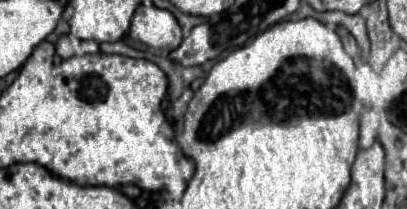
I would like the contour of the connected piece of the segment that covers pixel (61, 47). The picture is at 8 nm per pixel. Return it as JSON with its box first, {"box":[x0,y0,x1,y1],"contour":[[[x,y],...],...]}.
{"box":[55,35,73,59],"contour":[[[61,35],[61,37],[57,39],[55,49],[57,49],[57,55],[59,55],[61,59],[67,59],[67,57],[71,57],[71,55],[73,55],[73,47],[71,47],[71,43],[69,43],[69,37],[67,37],[67,35]]]}

